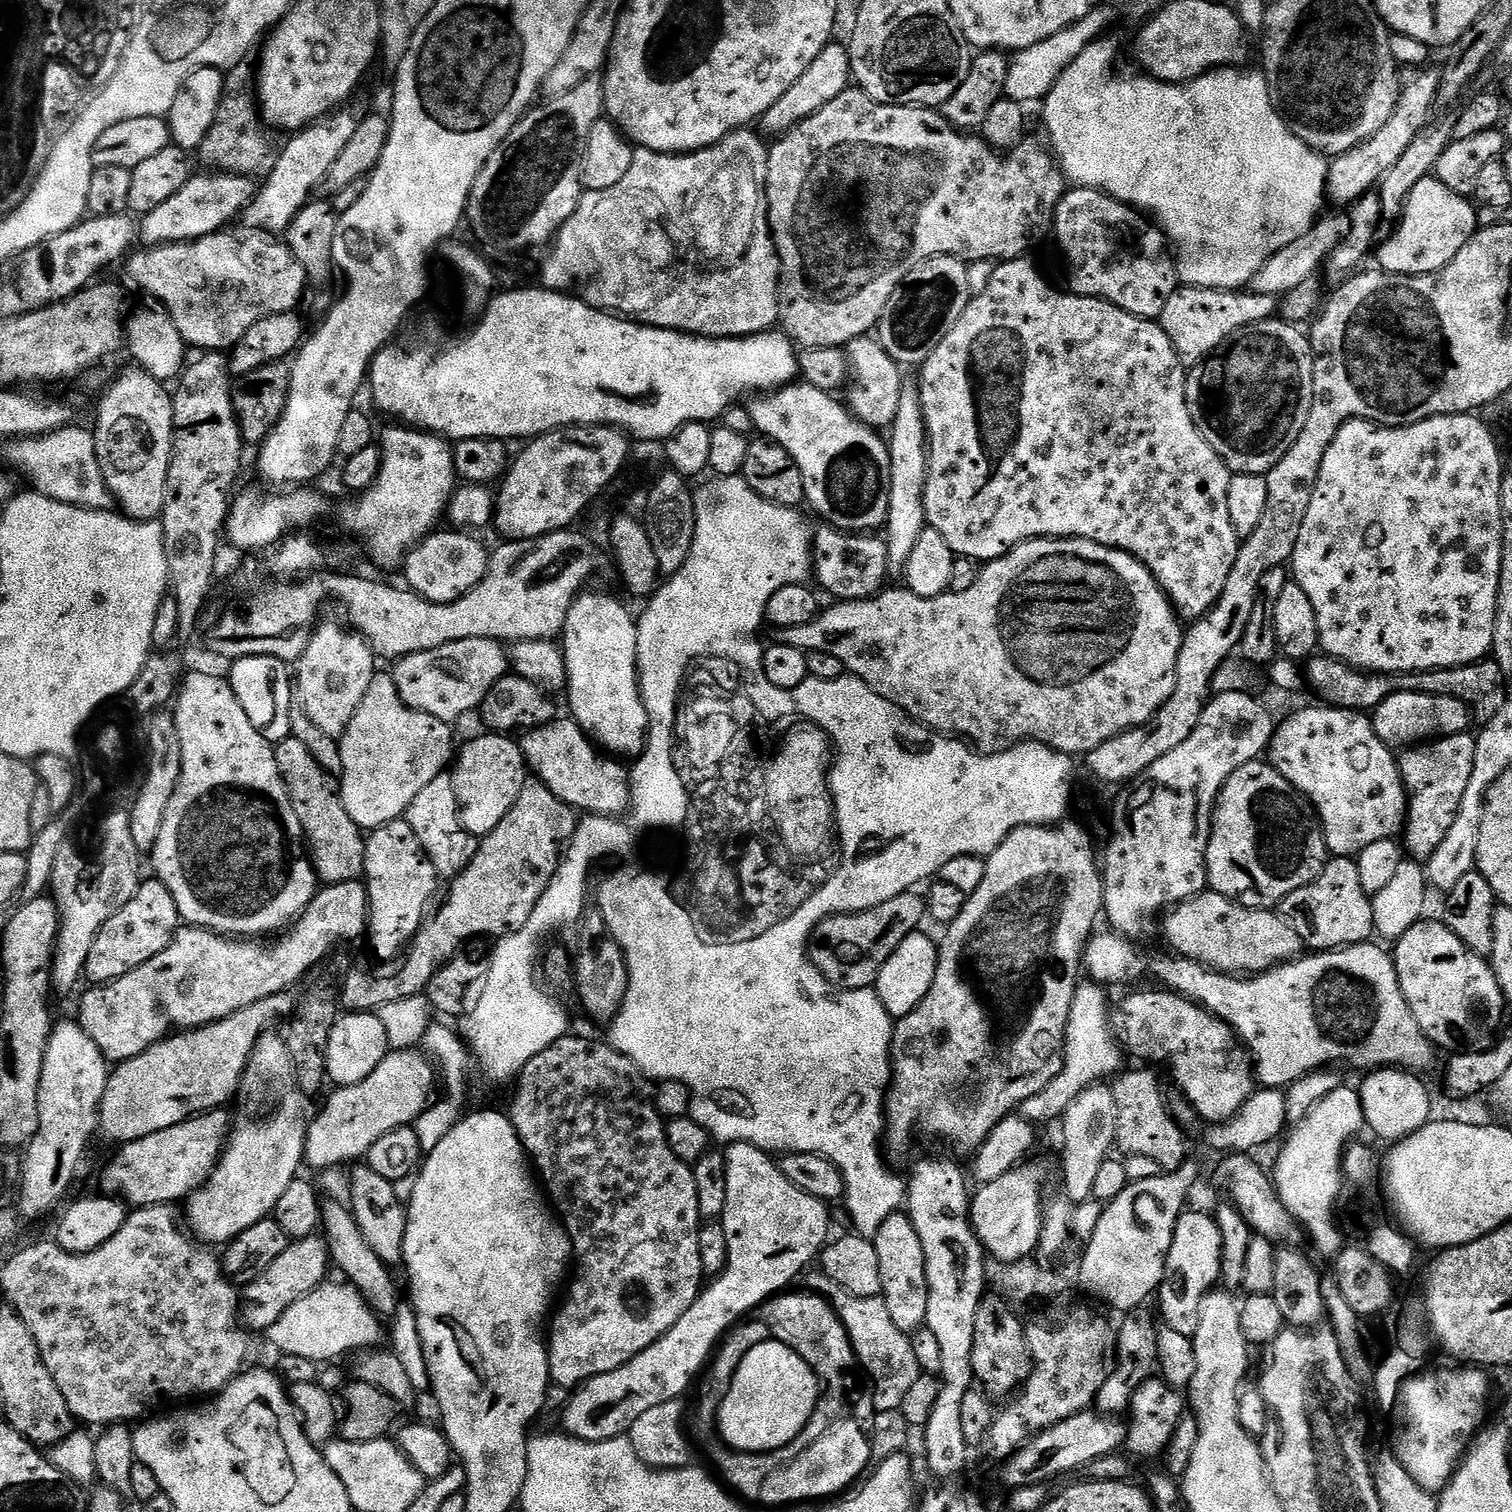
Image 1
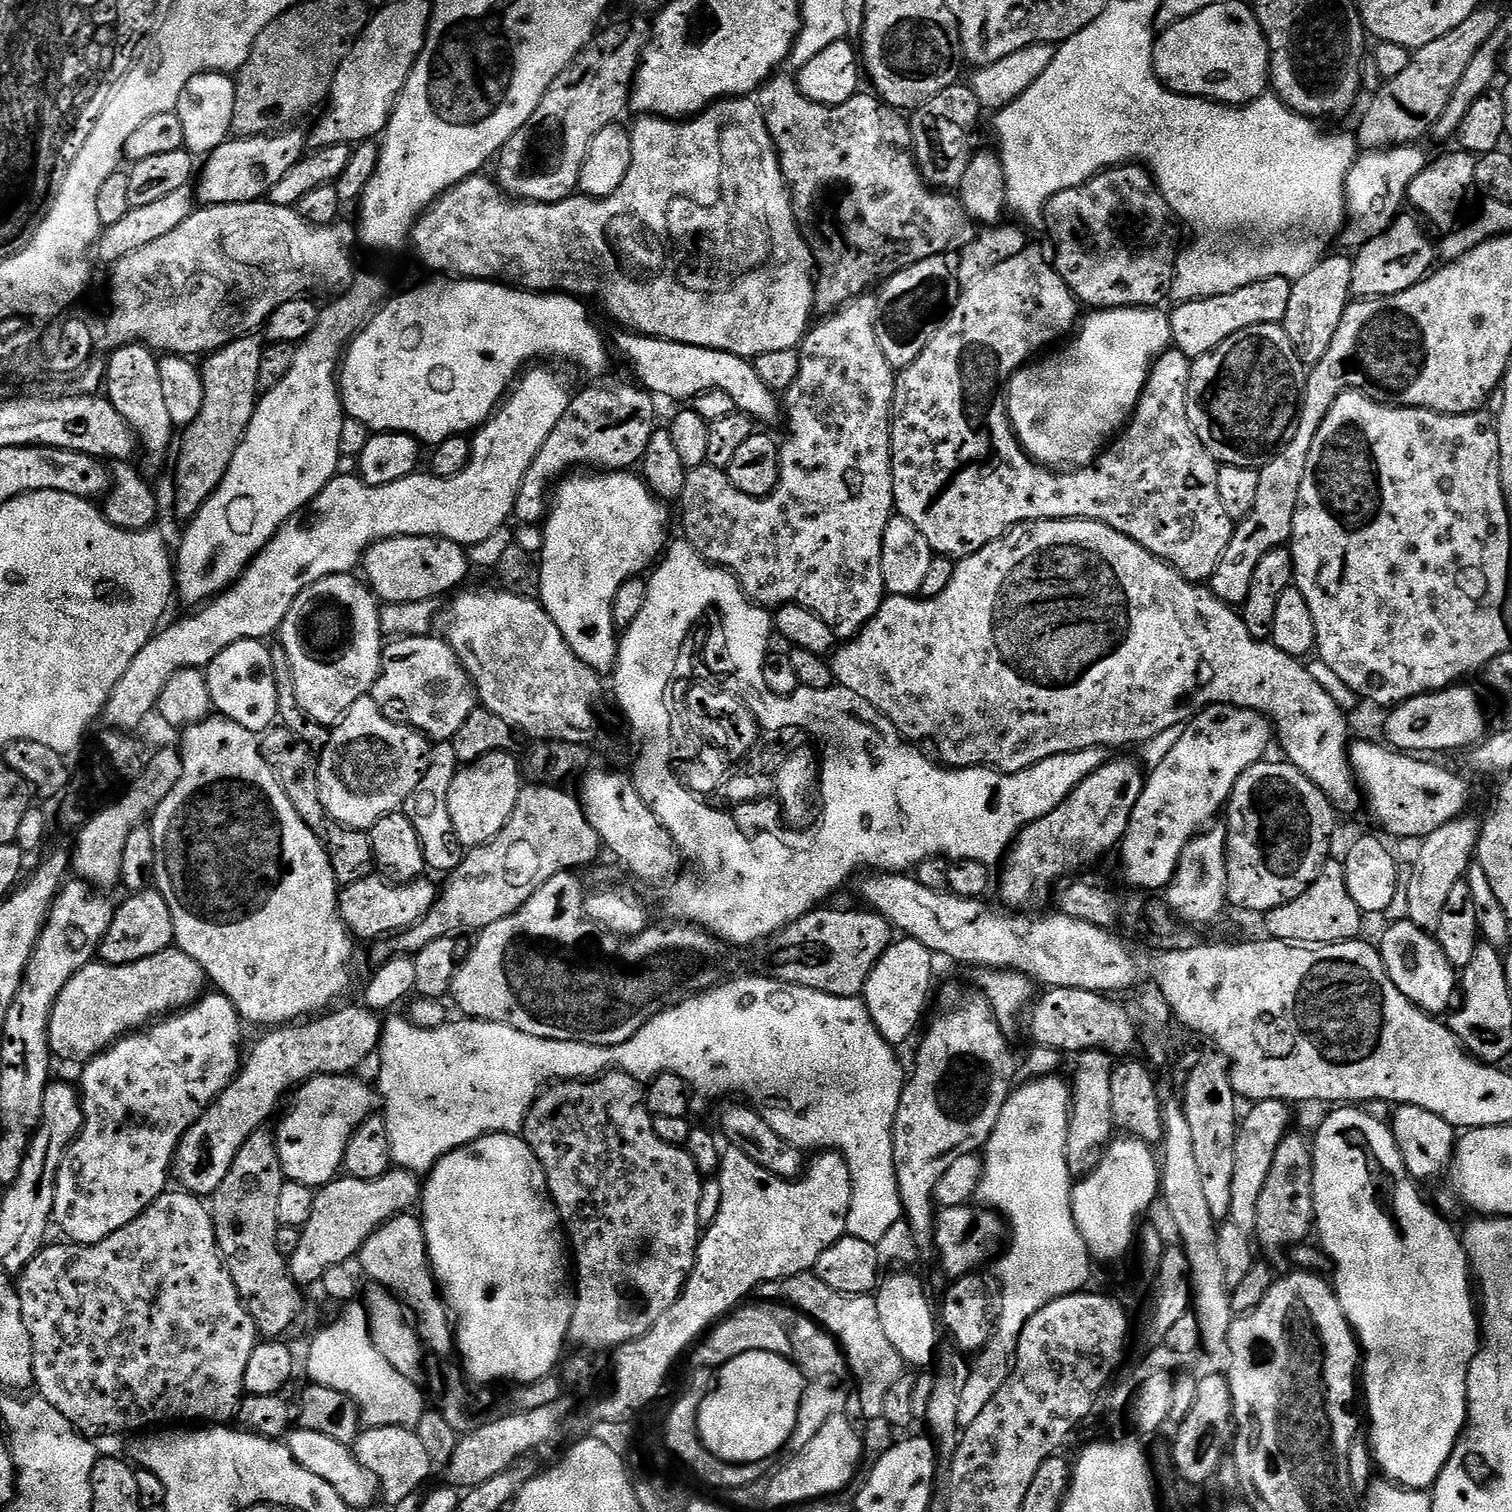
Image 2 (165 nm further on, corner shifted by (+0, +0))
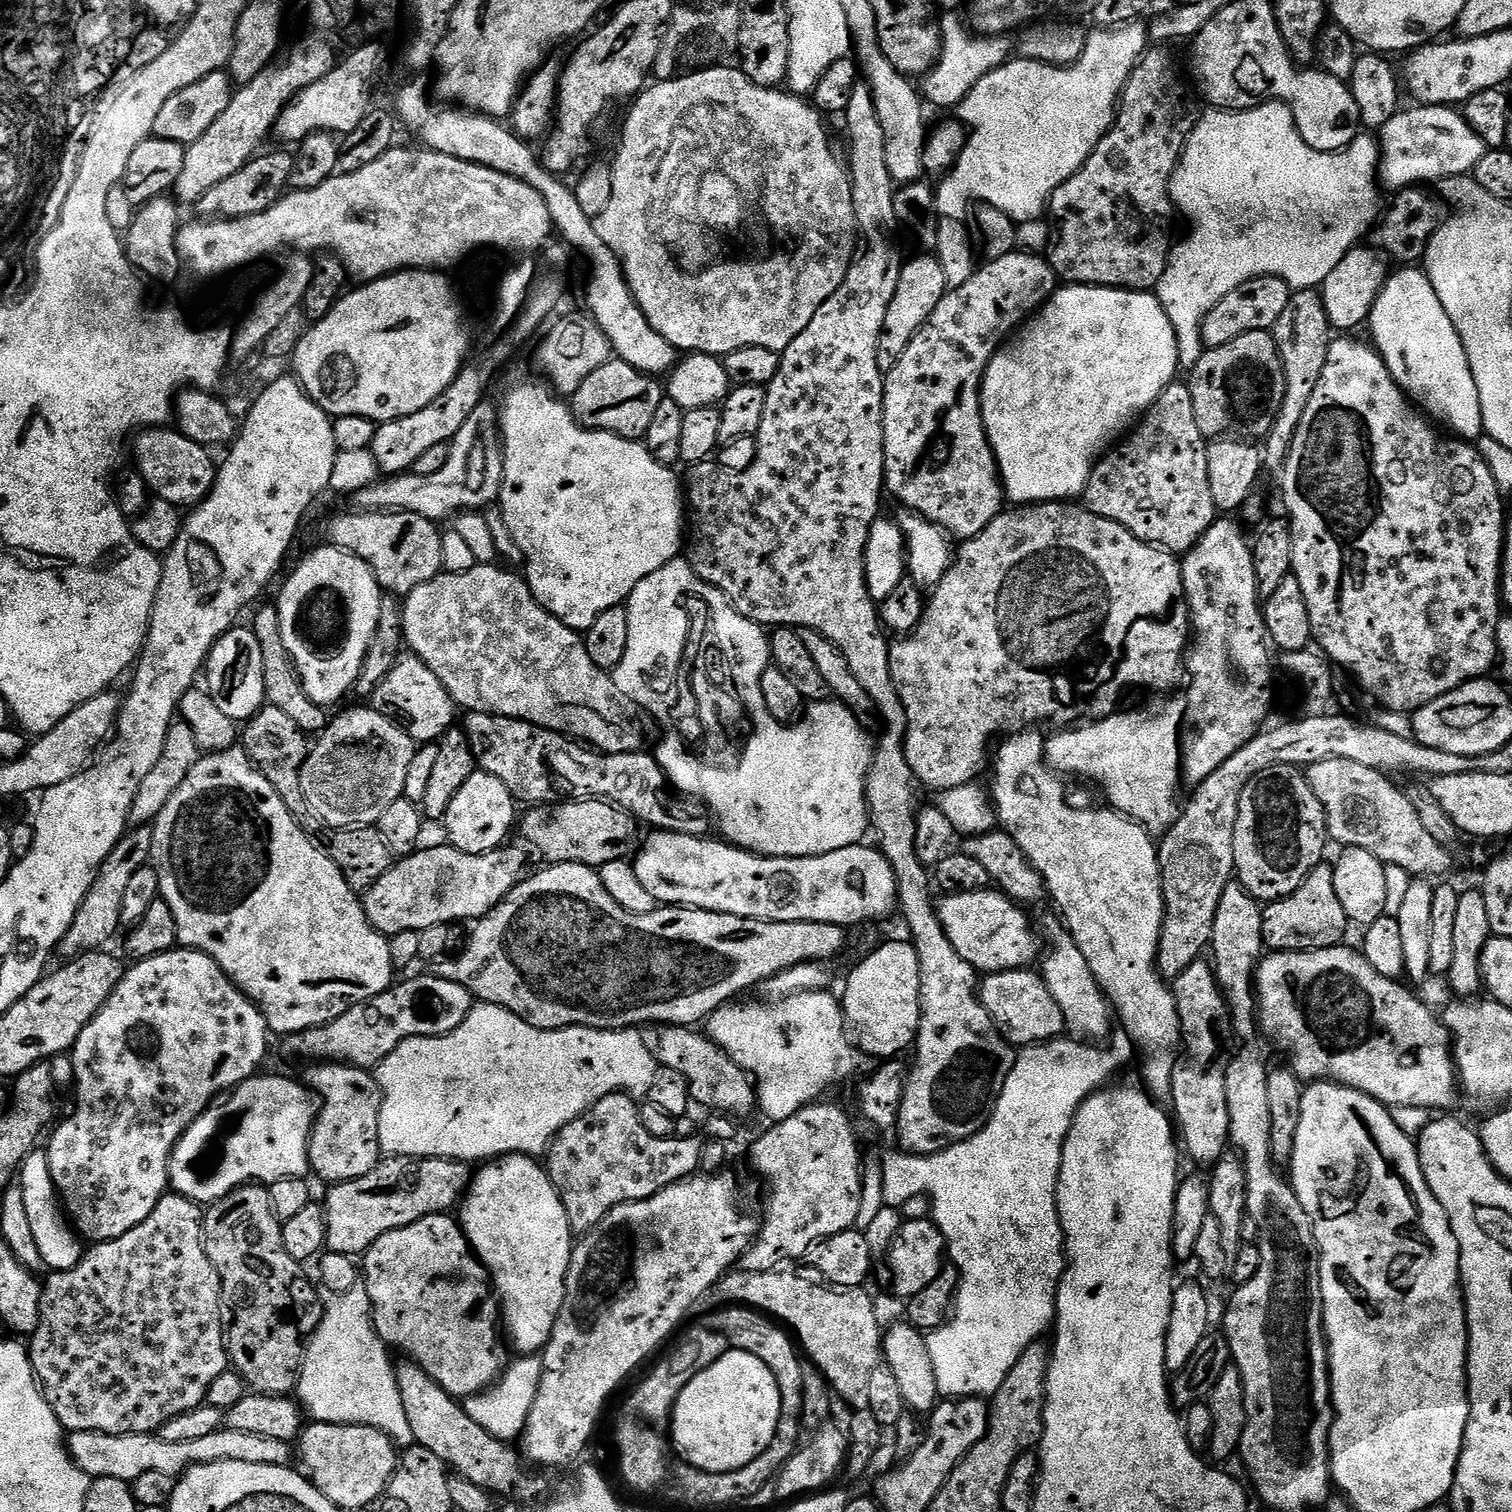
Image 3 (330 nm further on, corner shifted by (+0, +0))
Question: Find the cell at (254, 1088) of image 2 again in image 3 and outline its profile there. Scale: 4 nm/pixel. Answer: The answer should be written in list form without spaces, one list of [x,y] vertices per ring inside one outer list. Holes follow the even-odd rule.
[[[435,974],[416,976],[401,984],[400,981],[393,983],[382,994],[360,1004],[349,1003],[341,1016],[340,1013],[333,1015],[322,1026],[285,1035],[284,1052],[288,1056],[301,1056],[304,1062],[335,1062],[372,1070],[403,1040],[415,1036],[445,1036],[452,1032],[472,1007],[474,997],[462,985]]]

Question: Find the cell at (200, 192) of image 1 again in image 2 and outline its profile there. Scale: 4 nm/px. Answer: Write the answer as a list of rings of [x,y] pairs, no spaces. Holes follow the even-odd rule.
[[[292,126],[267,136],[242,136],[229,138],[222,146],[208,153],[203,161],[204,169],[199,169],[194,184],[194,196],[201,205],[214,204],[254,204],[263,201],[268,191],[300,160],[306,152],[306,136]]]

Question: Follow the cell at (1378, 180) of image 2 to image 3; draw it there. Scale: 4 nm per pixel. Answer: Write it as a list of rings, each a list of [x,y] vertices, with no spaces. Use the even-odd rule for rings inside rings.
[[[1425,104],[1412,107],[1416,108],[1405,107],[1397,111],[1396,116],[1386,122],[1386,126],[1378,129],[1378,176],[1383,187],[1403,190],[1424,182],[1420,180],[1439,182],[1451,176],[1467,176],[1475,170],[1486,149],[1482,138],[1474,134],[1463,115],[1452,106]]]

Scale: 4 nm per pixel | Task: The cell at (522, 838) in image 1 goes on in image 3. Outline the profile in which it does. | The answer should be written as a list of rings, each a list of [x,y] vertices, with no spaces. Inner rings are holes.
[[[575,798],[569,799],[567,802],[560,802],[564,804],[556,804],[553,808],[544,808],[548,806],[536,806],[531,809],[532,812],[524,820],[524,832],[528,835],[528,840],[532,844],[537,844],[540,847],[540,852],[544,856],[549,856],[549,861],[563,862],[566,864],[586,864],[590,868],[599,870],[603,864],[609,864],[615,860],[622,860],[631,857],[634,852],[634,844],[632,848],[632,824],[634,825],[634,818],[629,812],[624,812],[620,808],[615,808],[613,804],[607,804],[601,800],[577,800]]]

